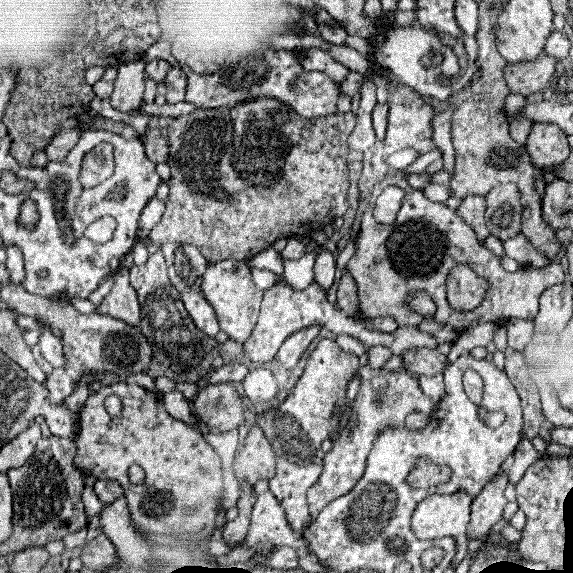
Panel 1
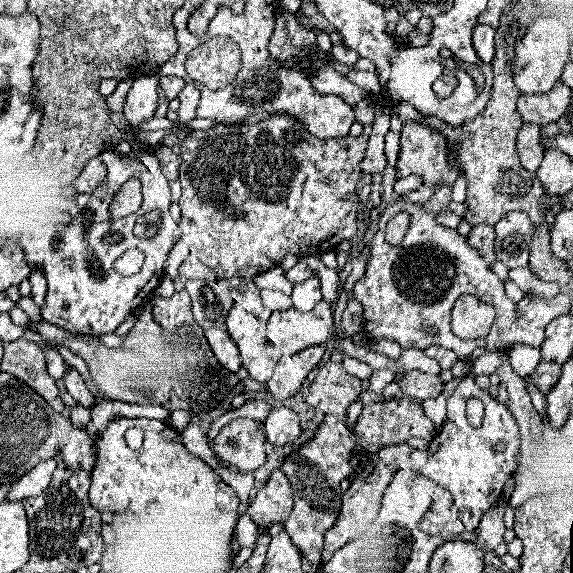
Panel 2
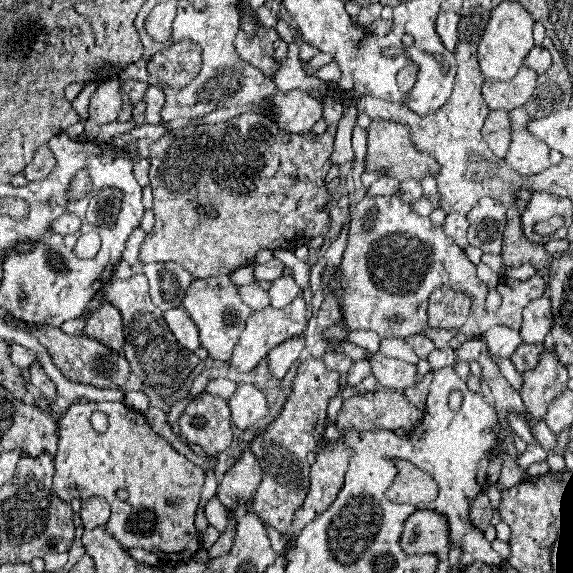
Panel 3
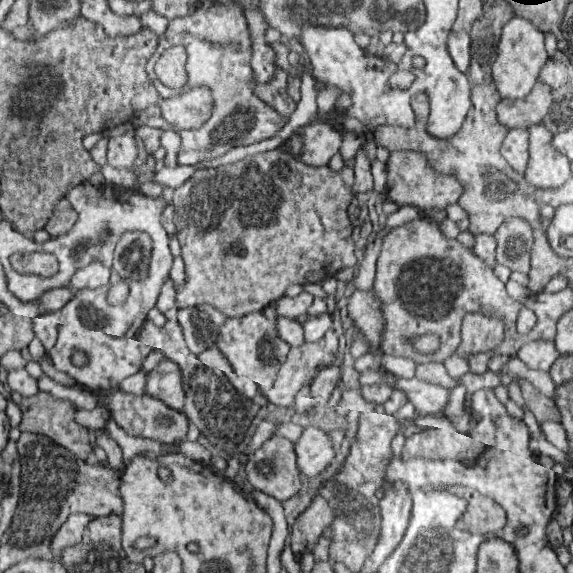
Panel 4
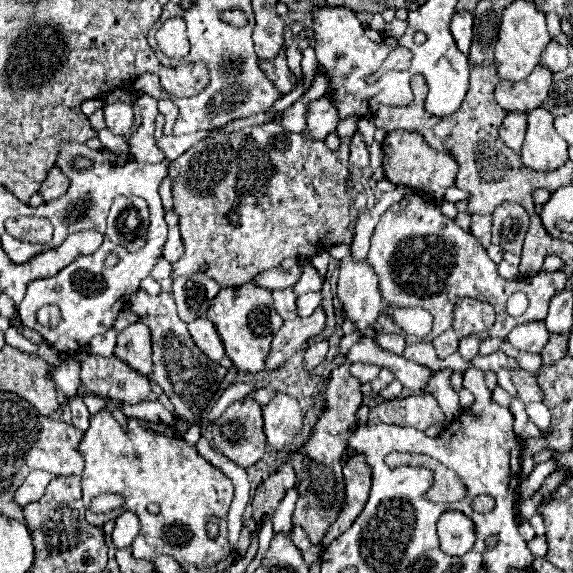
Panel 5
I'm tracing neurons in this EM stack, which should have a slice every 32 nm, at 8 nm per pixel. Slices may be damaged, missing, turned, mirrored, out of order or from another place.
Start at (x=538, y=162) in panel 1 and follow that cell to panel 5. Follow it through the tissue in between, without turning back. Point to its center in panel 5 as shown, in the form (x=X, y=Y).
(x=544, y=151)

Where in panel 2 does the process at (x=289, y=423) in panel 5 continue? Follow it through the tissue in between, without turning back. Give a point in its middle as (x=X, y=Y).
(x=282, y=425)

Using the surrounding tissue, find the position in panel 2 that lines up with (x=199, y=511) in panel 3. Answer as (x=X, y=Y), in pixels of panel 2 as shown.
(x=232, y=531)

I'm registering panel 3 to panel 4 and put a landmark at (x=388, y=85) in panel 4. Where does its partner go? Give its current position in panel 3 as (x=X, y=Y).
(x=374, y=58)

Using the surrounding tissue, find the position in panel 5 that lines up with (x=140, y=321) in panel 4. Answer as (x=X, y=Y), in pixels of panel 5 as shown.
(x=131, y=288)

